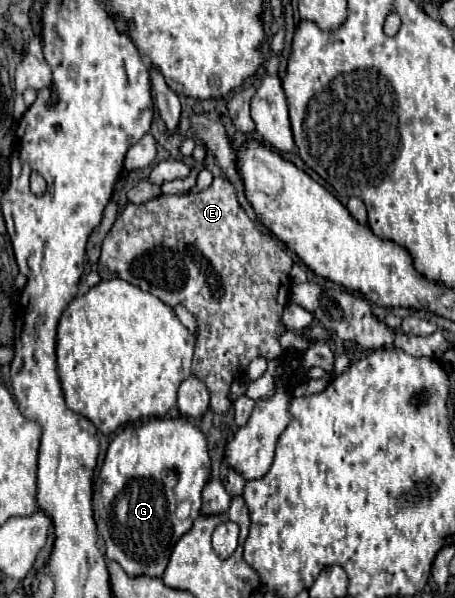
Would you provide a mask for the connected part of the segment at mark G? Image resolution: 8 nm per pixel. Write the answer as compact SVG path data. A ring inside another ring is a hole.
M156 417L142 425L132 425L122 429L110 443L93 486L94 518L98 517L98 525L106 525L106 527L98 527L98 533L104 539L106 559L116 561L130 577L140 577L140 575L162 577L176 541L186 531L190 531L194 519L200 515L202 487L210 479L210 467L212 461L208 455L208 441L204 433L182 417L176 419ZM182 501L190 501L192 505L190 517L184 521L176 517L176 507Z

